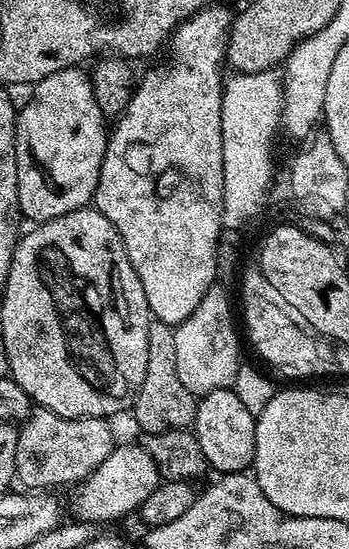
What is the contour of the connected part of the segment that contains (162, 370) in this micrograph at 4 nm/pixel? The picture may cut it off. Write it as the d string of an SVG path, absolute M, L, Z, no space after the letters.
M150 322L147 333L147 373L131 407L142 432L145 435L157 435L192 428L198 402L198 396L191 394L183 386L183 381L179 381L179 369L175 369L174 328L167 323Z

